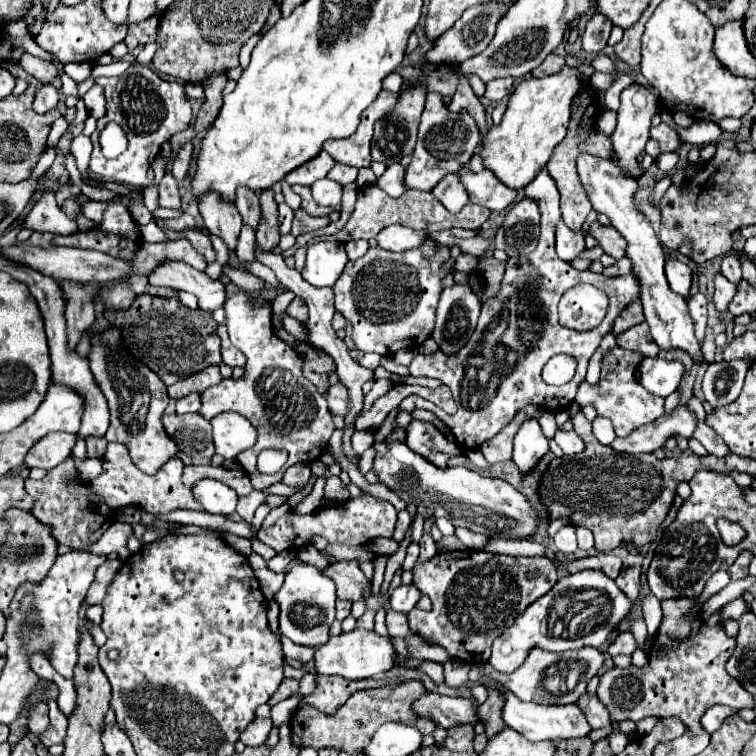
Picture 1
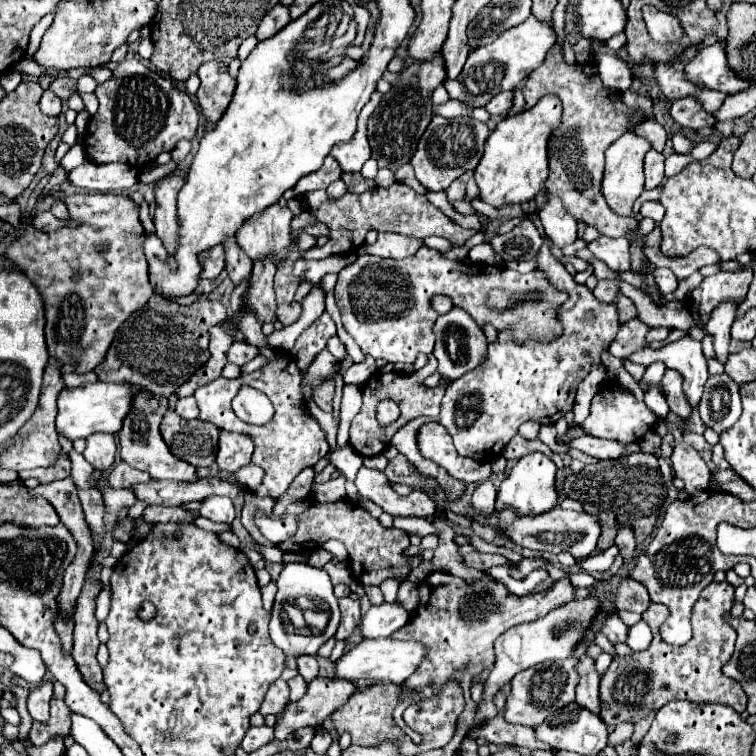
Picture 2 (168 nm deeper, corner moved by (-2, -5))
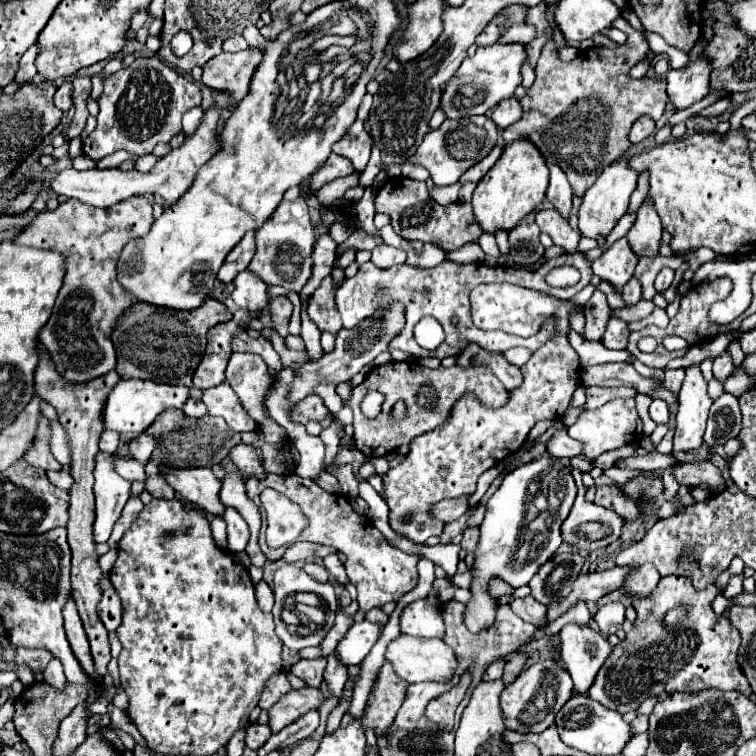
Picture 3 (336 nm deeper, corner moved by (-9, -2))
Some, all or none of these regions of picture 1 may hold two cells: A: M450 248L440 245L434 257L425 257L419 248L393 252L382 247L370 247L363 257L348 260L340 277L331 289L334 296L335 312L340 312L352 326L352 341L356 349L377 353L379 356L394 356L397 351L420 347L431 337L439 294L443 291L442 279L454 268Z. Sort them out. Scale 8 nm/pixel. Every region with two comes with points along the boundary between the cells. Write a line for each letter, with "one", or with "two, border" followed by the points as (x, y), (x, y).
A: one

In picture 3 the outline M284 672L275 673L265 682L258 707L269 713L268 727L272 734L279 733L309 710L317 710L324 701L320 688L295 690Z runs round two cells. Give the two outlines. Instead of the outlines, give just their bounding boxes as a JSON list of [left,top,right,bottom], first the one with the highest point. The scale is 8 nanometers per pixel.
[[258,672,291,711],[267,686,324,734]]

